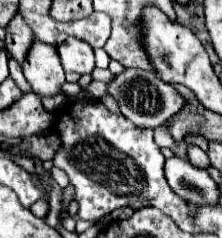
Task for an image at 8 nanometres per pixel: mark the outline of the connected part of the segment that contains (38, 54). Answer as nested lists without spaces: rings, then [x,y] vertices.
[[[35,40],[31,52],[27,54],[27,60],[23,62],[23,74],[37,96],[53,98],[61,94],[65,72],[59,62],[55,46]]]

